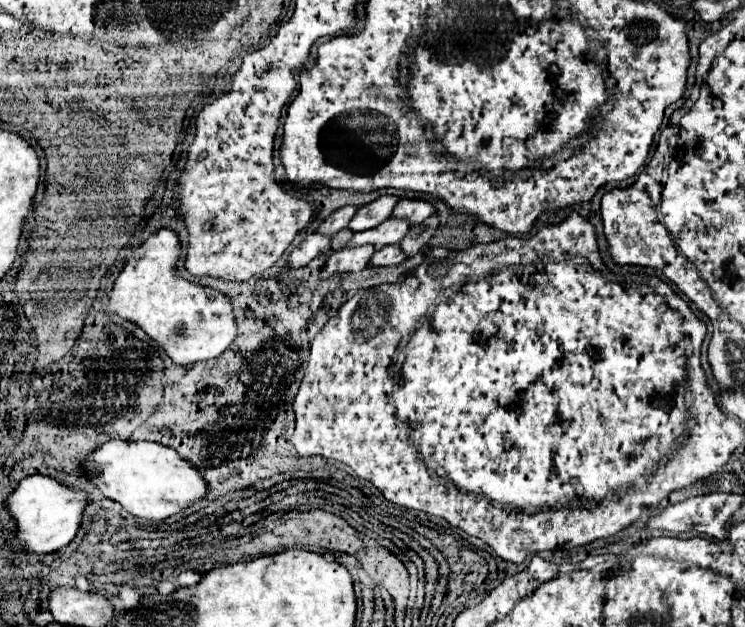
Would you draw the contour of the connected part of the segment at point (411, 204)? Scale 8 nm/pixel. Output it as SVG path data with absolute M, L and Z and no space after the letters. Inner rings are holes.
M402 198L398 202L398 206L394 208L392 216L394 218L406 218L410 220L410 224L422 224L428 216L432 216L436 212L434 204L422 198Z

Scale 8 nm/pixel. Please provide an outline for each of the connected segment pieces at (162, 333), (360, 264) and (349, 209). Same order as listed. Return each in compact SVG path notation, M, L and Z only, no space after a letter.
M160 228L156 234L152 234L138 250L136 254L126 262L124 270L114 282L112 294L110 294L110 310L118 316L136 322L150 338L154 338L166 354L174 360L174 364L194 364L200 360L210 360L220 356L238 336L238 322L234 308L230 304L230 298L222 294L218 288L202 286L192 280L184 280L178 274L176 262L180 260L180 236L172 228Z
M358 246L358 248L340 248L330 254L322 268L322 278L328 278L330 274L340 274L340 272L360 272L372 258L376 248L368 246Z
M344 206L344 208L332 212L332 214L320 224L318 232L328 234L328 236L334 236L338 230L342 230L342 228L348 226L348 222L350 222L352 216L356 214L356 210L358 210L358 206Z

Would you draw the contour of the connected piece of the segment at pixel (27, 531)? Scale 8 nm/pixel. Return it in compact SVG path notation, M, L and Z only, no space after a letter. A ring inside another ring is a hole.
M42 474L26 476L18 484L14 494L6 500L6 506L18 524L18 534L12 542L14 548L24 552L56 552L68 546L78 534L88 504L90 504L88 492L84 490L66 486L64 482L52 476Z

